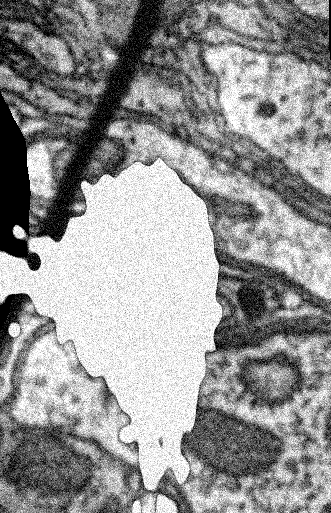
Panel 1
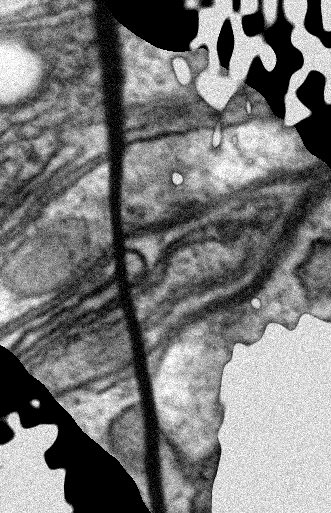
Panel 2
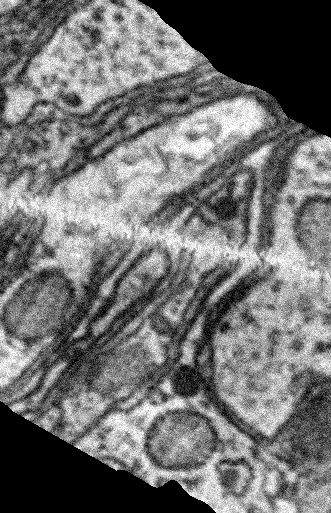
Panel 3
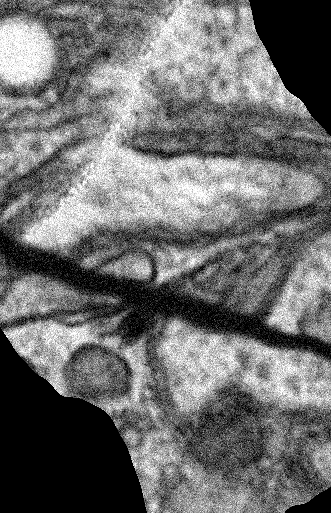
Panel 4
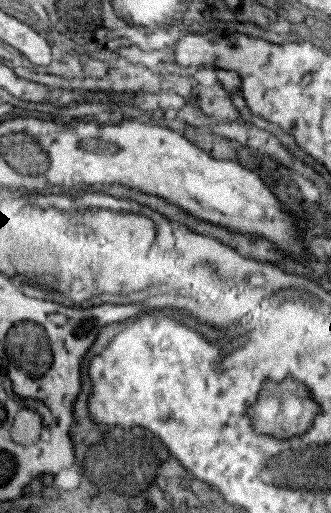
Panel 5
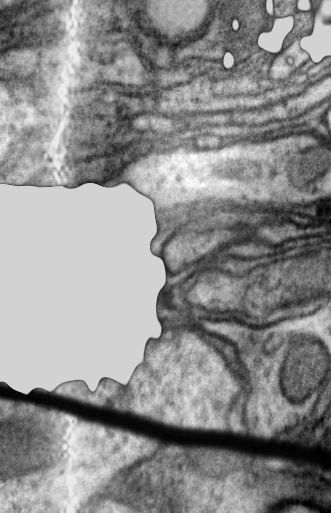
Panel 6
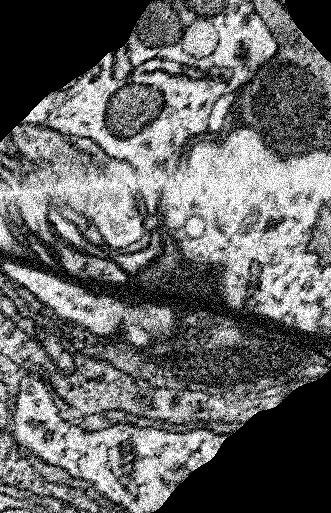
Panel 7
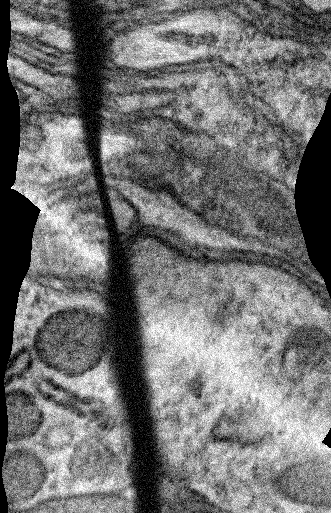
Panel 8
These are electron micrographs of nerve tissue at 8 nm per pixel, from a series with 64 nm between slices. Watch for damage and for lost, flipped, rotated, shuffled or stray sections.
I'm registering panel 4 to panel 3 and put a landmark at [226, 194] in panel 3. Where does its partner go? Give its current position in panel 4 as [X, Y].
[256, 253]

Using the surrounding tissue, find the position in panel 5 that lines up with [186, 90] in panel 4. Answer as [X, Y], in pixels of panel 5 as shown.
[259, 113]

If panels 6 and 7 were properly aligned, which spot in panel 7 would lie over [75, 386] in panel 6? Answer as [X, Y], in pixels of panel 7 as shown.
[276, 264]

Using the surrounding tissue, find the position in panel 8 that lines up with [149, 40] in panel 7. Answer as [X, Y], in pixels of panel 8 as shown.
[18, 399]

